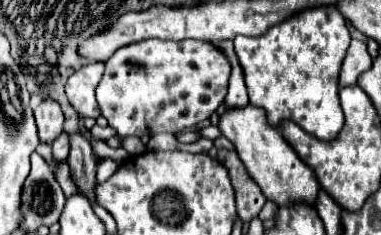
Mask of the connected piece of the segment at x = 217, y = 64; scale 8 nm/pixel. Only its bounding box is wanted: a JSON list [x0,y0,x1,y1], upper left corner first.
[97,39,231,135]

